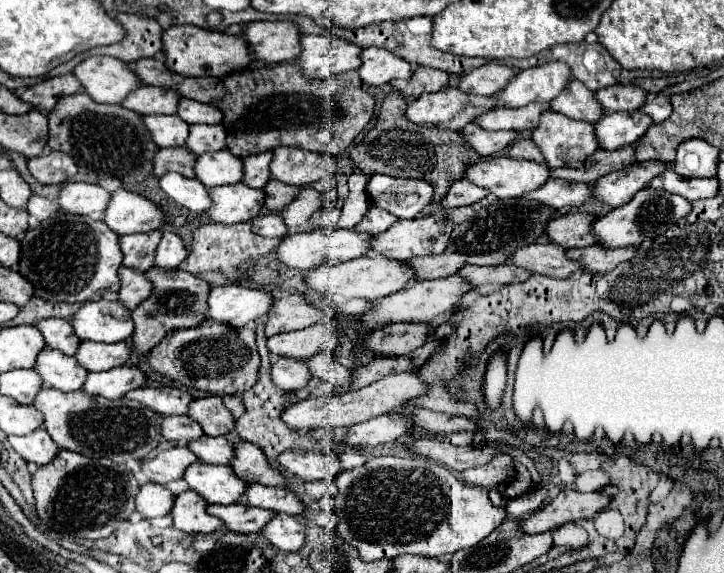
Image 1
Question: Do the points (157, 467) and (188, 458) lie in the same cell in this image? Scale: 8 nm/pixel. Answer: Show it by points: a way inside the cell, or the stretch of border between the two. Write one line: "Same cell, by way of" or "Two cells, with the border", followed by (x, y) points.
Same cell, by way of (172, 464)

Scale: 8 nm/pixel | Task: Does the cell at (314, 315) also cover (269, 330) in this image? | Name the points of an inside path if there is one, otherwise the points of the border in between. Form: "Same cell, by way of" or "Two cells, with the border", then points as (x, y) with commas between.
Same cell, by way of (275, 329)

